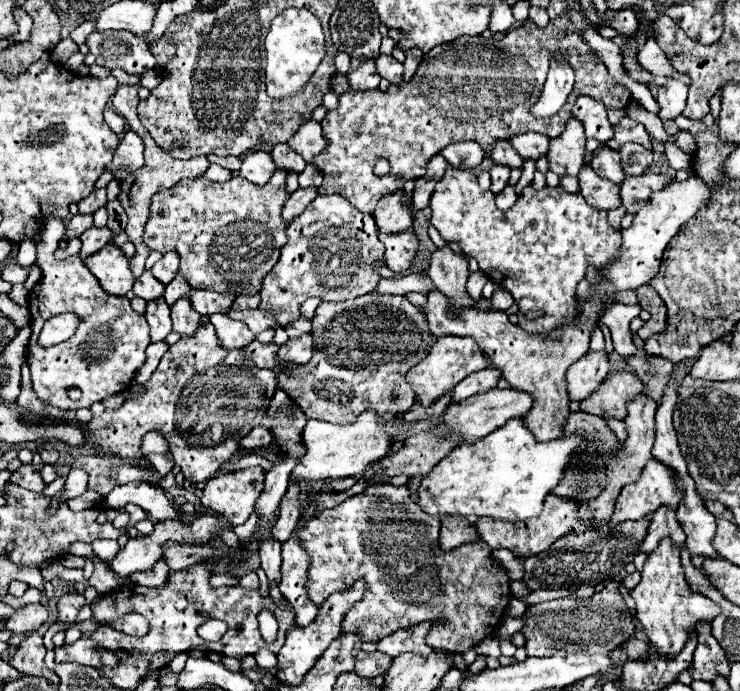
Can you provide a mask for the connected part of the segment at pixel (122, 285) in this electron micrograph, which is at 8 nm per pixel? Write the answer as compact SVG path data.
M113 242L95 252L95 256L87 256L83 262L109 294L125 296L135 284L135 276L129 268L129 258Z

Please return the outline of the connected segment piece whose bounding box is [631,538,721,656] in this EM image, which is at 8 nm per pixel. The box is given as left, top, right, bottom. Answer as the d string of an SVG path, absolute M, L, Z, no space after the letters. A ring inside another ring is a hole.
M671 538L661 540L659 548L655 548L645 562L641 582L631 590L631 596L637 604L637 620L643 624L651 646L655 646L655 650L663 656L677 654L687 642L687 632L693 630L697 622L711 622L721 612L713 600L689 588L681 564L681 548L683 546L679 544L671 544Z

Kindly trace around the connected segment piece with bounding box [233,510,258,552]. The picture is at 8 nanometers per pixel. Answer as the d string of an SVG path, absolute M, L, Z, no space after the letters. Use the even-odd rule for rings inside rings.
M254 510L253 514L249 517L245 524L241 524L241 526L235 526L233 528L233 532L239 536L239 540L243 540L243 550L247 552L247 548L249 548L249 538L255 534L255 524L258 523L258 514L257 510Z

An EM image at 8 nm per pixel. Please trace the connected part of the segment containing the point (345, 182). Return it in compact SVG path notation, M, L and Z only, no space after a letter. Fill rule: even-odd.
M567 12L555 20L551 20L545 28L533 26L533 22L523 22L519 28L509 30L501 40L485 38L485 36L461 36L451 44L439 44L431 52L427 52L409 82L401 82L397 86L389 86L387 92L371 90L371 92L355 92L347 90L339 96L339 106L323 118L323 134L331 142L319 156L315 156L315 166L323 170L323 194L343 194L355 208L361 212L375 212L377 200L385 194L391 194L403 188L403 182L411 178L421 178L425 174L425 164L431 156L439 154L451 142L475 140L489 150L495 140L511 138L513 134L521 132L541 132L549 138L555 138L563 132L567 118L571 116L571 108L577 96L591 96L603 102L607 108L625 108L627 88L611 80L607 68L595 58L591 48L585 44L577 28L569 22ZM553 58L565 58L569 66L575 70L575 86L567 98L565 108L545 120L537 120L529 114L529 106L537 100L545 84L545 76L549 70L549 62ZM377 158L387 158L391 164L391 172L387 176L375 176L373 164Z

